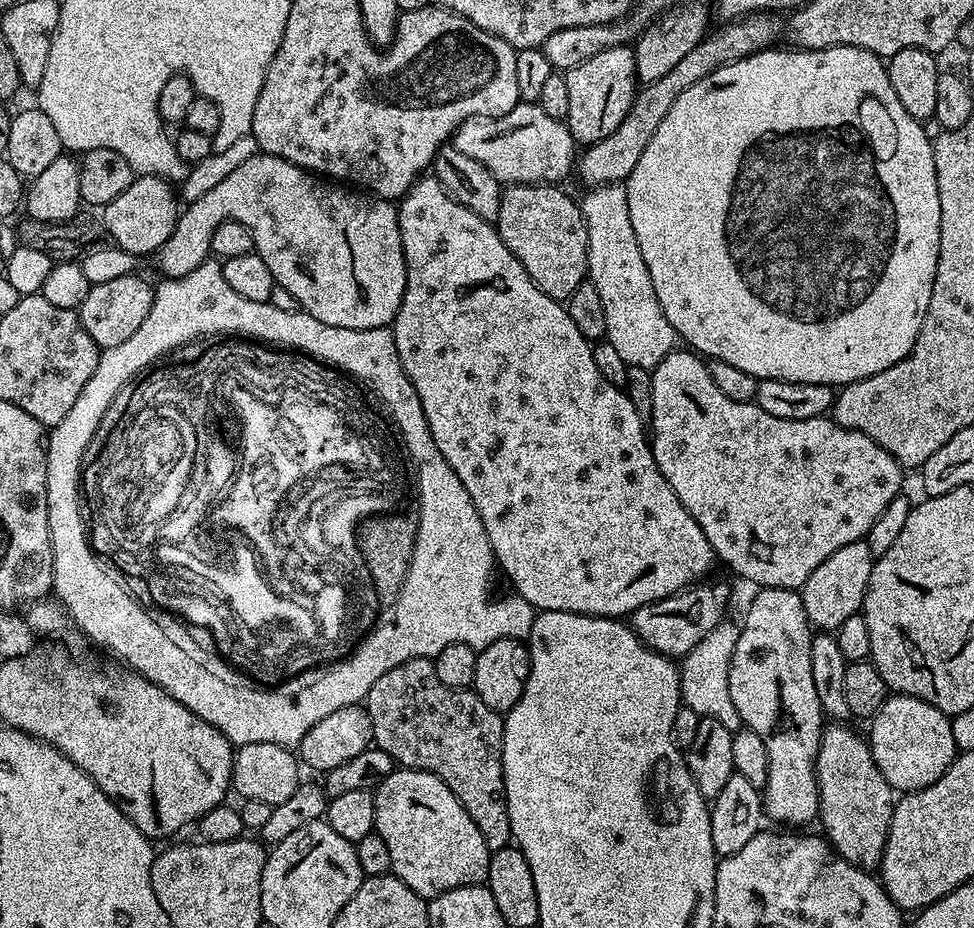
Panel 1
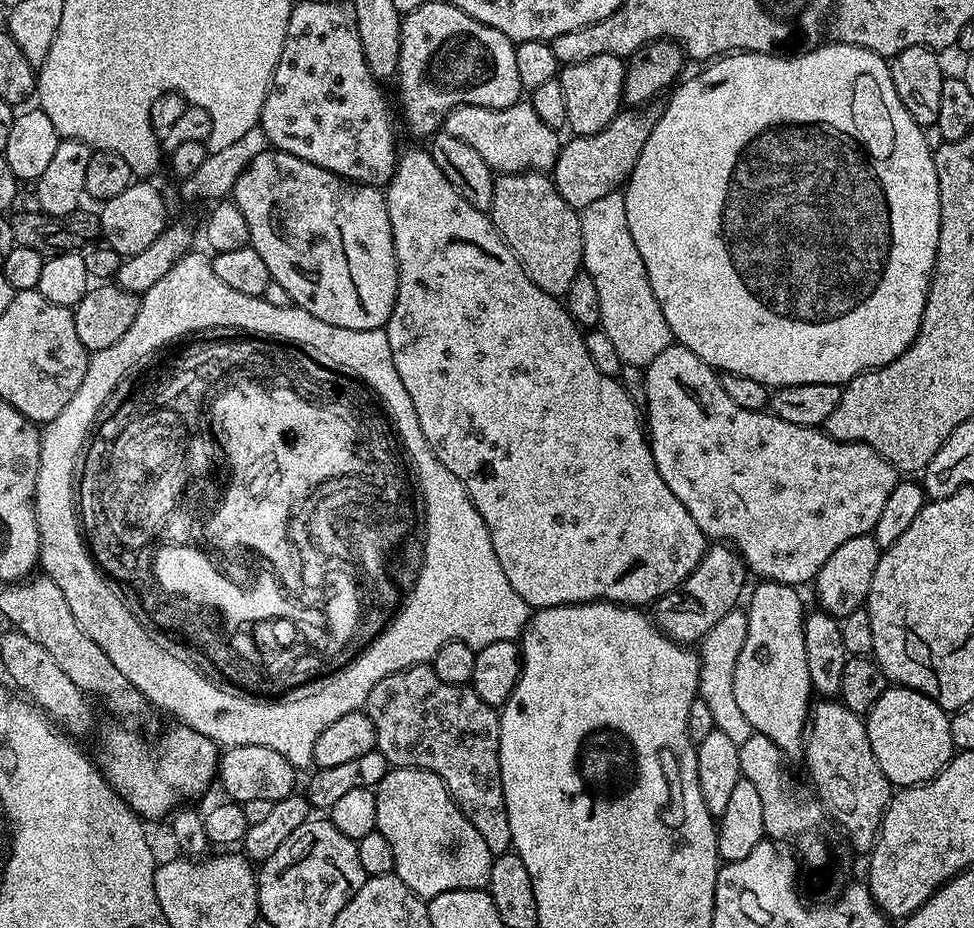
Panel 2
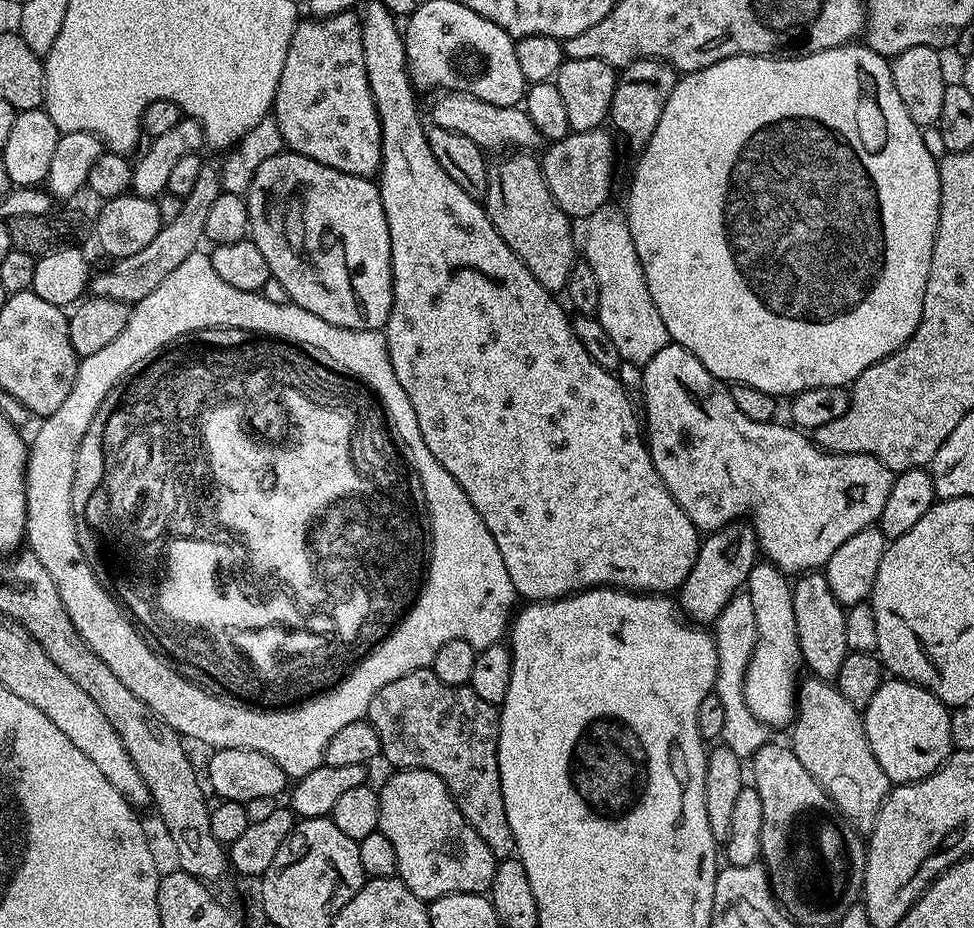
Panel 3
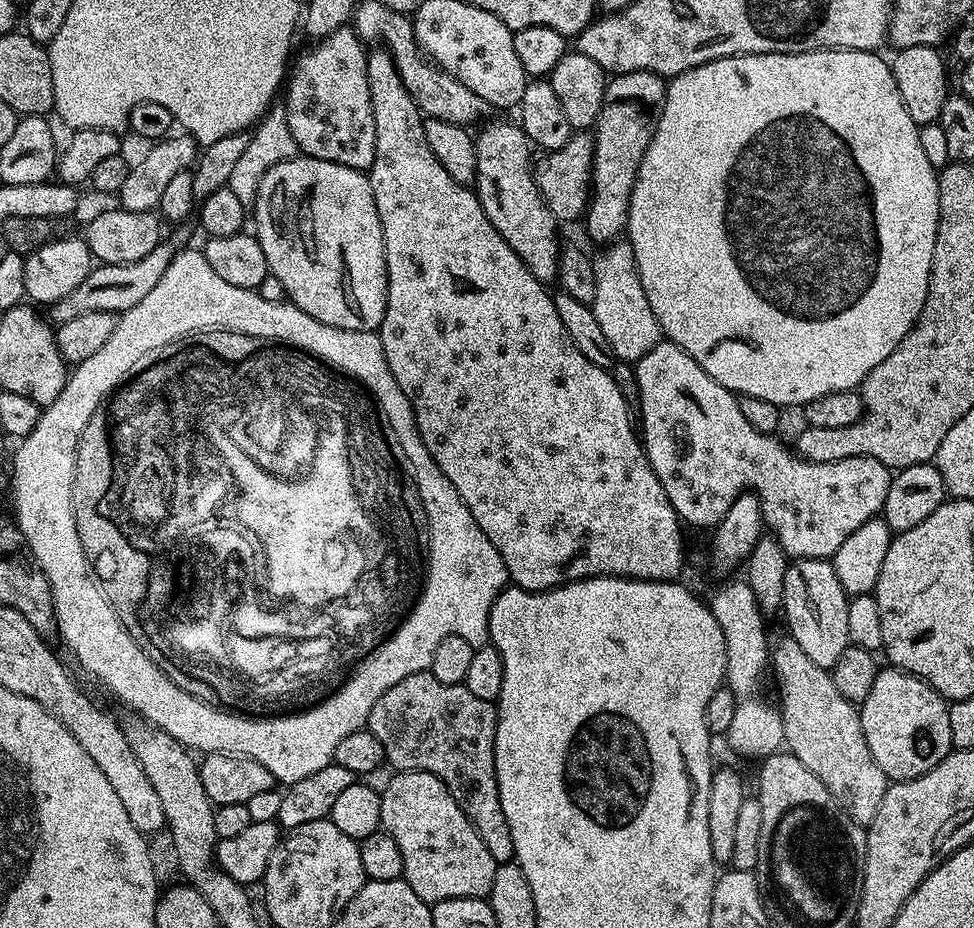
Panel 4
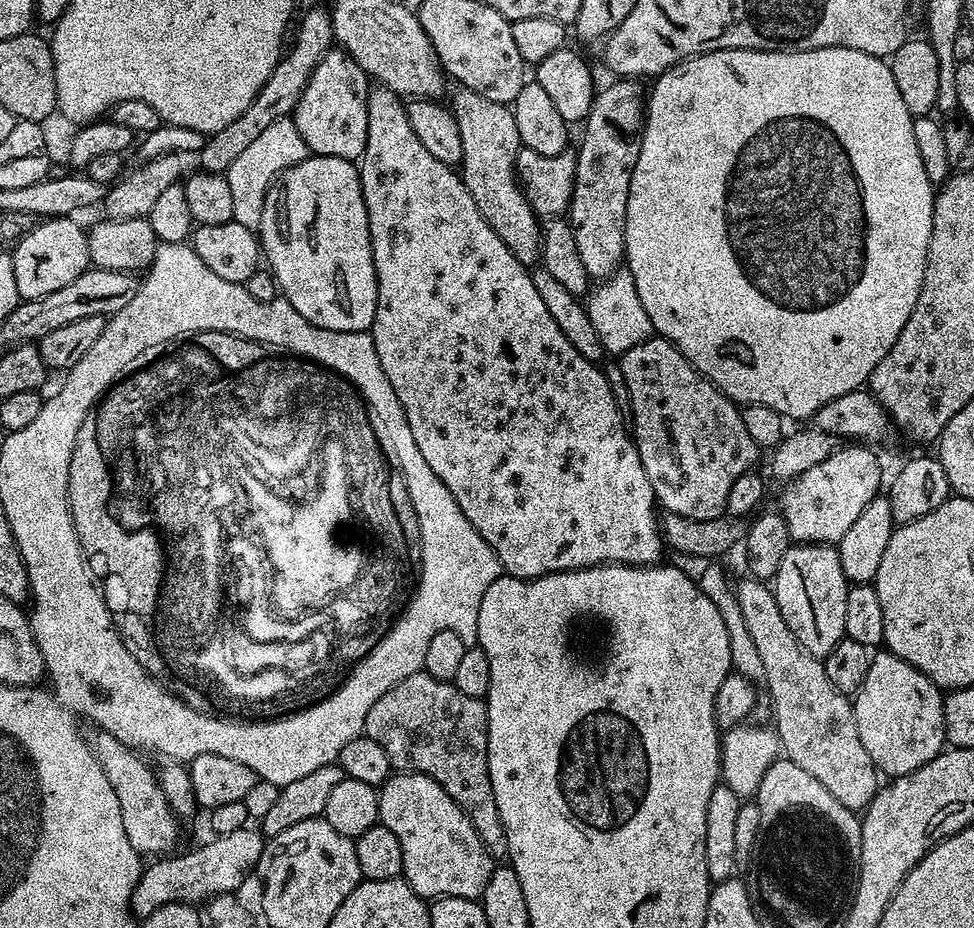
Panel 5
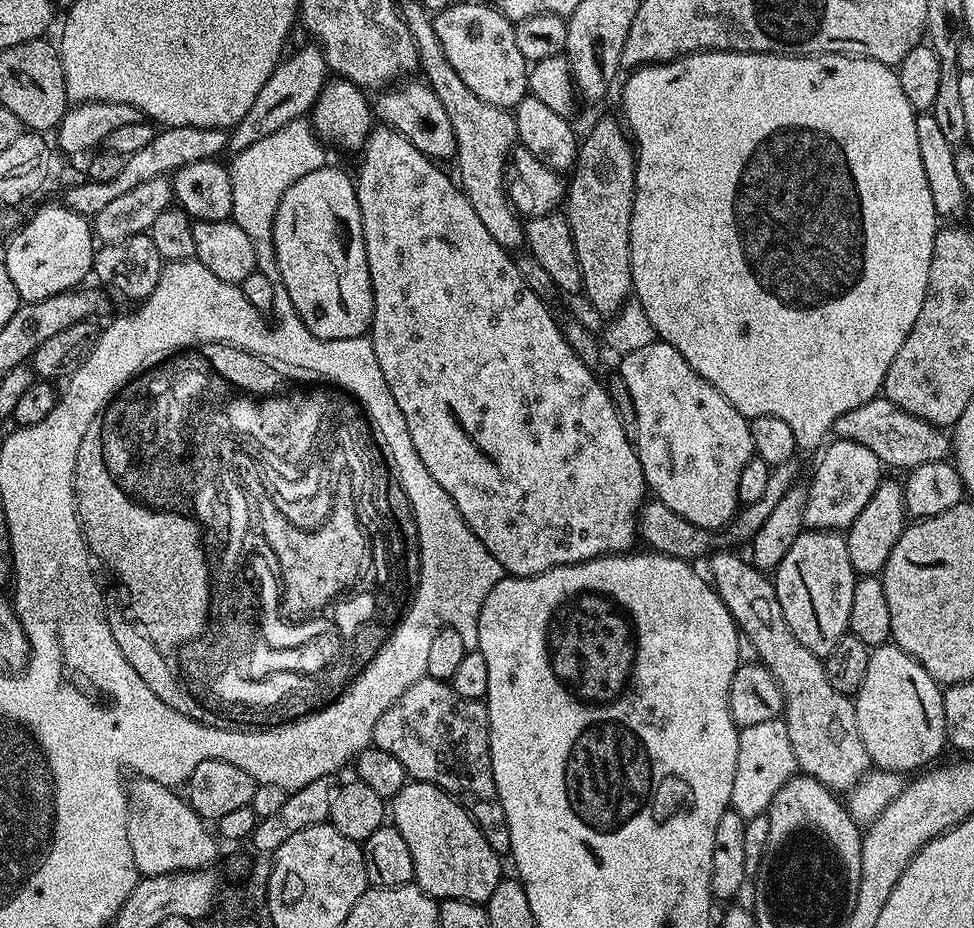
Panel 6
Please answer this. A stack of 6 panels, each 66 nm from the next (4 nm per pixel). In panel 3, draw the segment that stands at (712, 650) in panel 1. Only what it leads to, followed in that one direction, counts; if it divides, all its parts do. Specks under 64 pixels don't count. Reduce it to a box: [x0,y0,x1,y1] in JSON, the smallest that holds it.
[714,591,770,758]

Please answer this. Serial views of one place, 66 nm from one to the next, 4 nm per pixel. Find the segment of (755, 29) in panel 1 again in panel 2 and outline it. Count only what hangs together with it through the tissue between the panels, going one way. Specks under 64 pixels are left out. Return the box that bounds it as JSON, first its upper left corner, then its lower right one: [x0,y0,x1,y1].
[550,102,661,210]

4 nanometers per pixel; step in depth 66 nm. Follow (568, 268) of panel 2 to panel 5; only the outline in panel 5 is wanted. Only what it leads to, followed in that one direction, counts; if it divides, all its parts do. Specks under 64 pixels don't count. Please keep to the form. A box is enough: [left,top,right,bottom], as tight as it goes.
[450,87,546,266]

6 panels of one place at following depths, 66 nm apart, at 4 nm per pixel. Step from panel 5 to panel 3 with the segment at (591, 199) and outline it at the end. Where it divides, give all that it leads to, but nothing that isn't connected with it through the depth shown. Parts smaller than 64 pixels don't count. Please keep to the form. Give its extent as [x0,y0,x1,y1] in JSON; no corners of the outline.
[608,58,677,150]

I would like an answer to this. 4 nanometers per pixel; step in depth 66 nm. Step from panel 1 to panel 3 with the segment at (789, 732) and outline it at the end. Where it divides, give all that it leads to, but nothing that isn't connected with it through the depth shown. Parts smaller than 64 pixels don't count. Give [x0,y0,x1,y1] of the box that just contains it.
[744,562,802,729]

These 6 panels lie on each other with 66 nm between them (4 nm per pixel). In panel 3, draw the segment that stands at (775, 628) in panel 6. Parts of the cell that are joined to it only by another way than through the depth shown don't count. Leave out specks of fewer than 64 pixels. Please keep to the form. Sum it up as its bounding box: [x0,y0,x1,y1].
[790,679,890,830]

